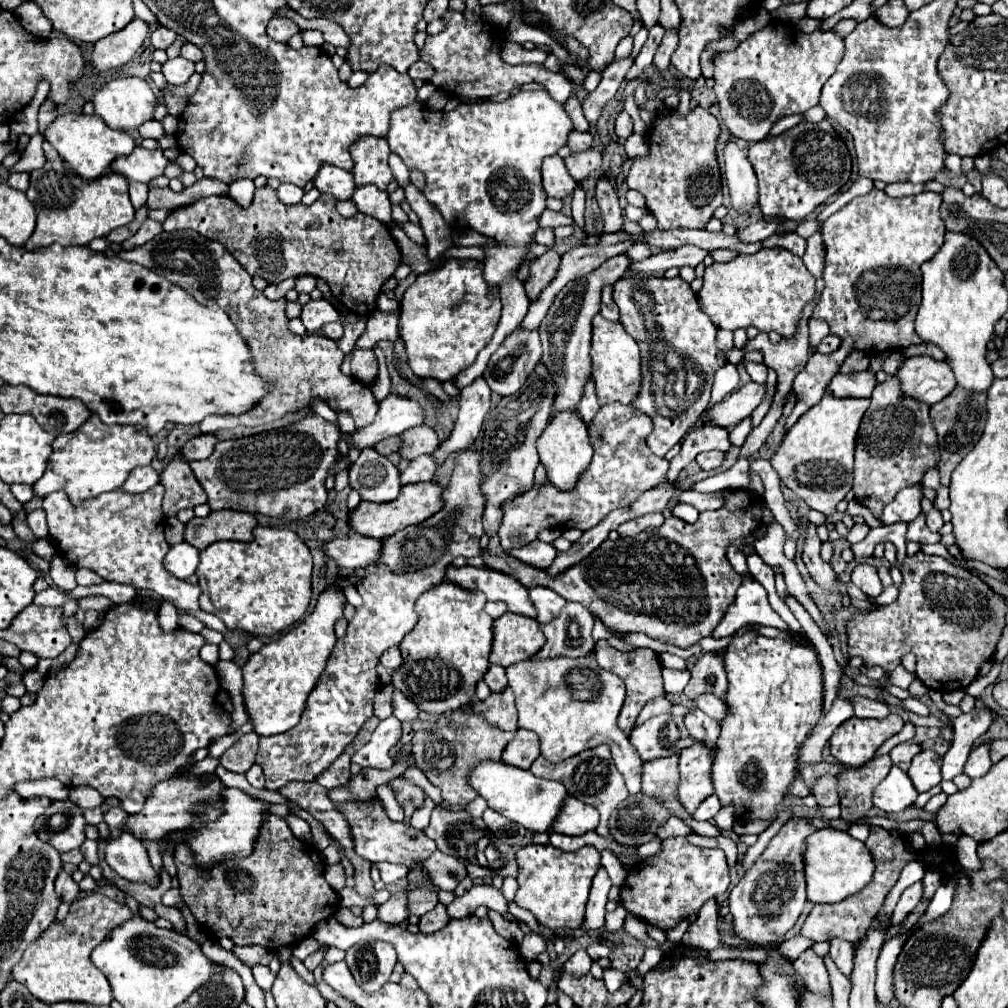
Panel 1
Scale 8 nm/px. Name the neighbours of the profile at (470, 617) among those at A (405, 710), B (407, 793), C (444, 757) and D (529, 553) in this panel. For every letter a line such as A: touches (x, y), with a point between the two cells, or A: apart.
A: touches (408, 697)
B: apart
C: touches (454, 709)
D: apart

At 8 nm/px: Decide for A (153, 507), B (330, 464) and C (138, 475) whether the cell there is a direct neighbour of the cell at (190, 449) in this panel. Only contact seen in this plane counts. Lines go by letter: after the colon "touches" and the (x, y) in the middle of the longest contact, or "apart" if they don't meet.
A: apart
B: touches (208, 457)
C: apart

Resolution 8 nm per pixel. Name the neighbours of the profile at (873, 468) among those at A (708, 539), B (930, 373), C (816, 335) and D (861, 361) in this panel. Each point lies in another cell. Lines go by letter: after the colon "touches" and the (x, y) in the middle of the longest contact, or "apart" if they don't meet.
A: apart
B: touches (909, 395)
C: apart
D: apart

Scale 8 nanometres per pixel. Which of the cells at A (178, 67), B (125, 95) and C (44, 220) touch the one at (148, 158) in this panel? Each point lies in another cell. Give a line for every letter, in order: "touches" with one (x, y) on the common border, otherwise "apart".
A: apart
B: apart
C: touches (118, 173)

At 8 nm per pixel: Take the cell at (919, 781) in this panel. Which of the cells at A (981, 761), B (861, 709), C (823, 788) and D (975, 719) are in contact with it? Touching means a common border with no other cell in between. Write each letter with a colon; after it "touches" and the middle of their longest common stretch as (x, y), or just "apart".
A: apart
B: apart
C: apart
D: touches (940, 769)

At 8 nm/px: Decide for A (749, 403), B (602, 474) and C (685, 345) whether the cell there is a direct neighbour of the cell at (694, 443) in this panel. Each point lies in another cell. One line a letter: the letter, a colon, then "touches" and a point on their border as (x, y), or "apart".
A: touches (719, 425)
B: touches (665, 472)
C: touches (687, 434)

